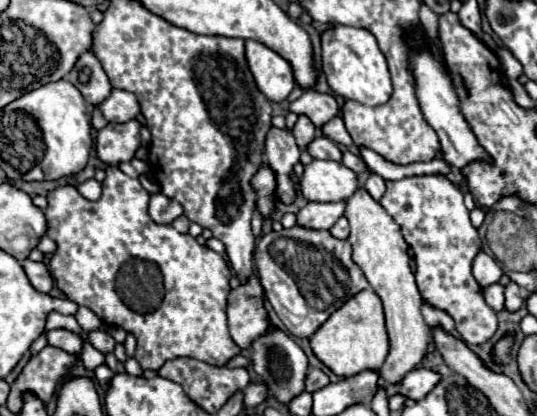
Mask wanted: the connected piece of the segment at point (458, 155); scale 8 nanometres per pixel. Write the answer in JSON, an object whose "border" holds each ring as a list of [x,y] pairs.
{"border":[[[411,50],[409,64],[411,64],[413,76],[415,76],[415,82],[417,82],[417,96],[419,96],[423,116],[429,122],[429,126],[437,132],[437,136],[443,144],[445,160],[455,168],[465,168],[471,162],[491,162],[491,156],[479,144],[477,136],[473,134],[471,126],[467,124],[467,120],[461,112],[455,86],[449,78],[445,66],[429,50]]]}

